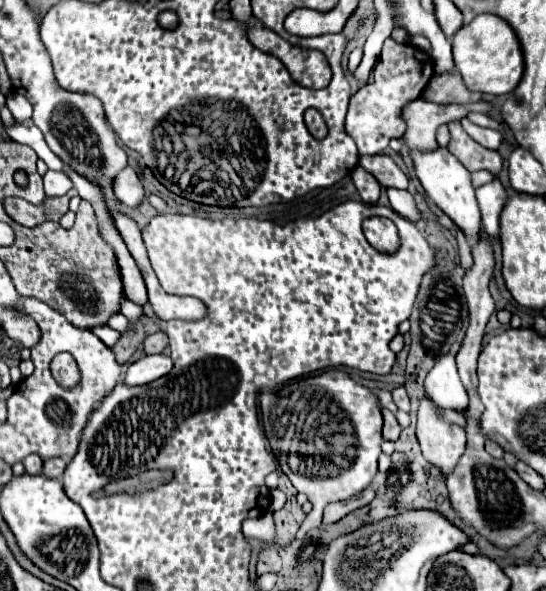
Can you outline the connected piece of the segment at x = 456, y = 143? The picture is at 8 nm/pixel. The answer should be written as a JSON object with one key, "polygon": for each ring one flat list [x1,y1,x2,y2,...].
{"polygon":[[450,122,450,134,452,134,452,140,450,140,450,146,448,150,470,170,470,172,476,172,476,170,490,170,494,174,500,172,502,168,502,158,496,150,488,150,488,148,482,148,478,142,474,142,466,132,464,128,460,126,460,122]]}

